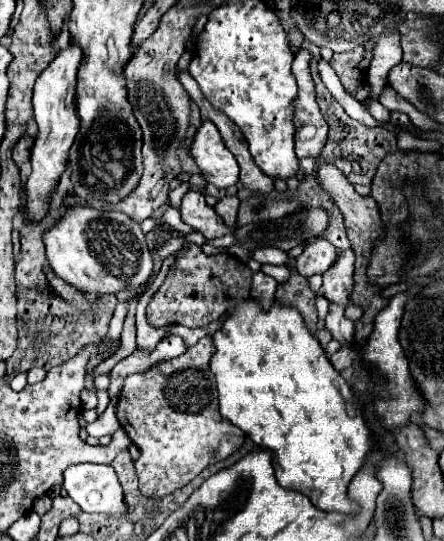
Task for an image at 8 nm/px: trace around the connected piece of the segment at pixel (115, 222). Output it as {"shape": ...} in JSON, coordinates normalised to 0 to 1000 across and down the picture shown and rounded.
{"shape":[[[169,381],[97,436],[119,503],[191,543],[264,543],[322,529],[345,503],[345,473],[318,418],[277,392]]]}

